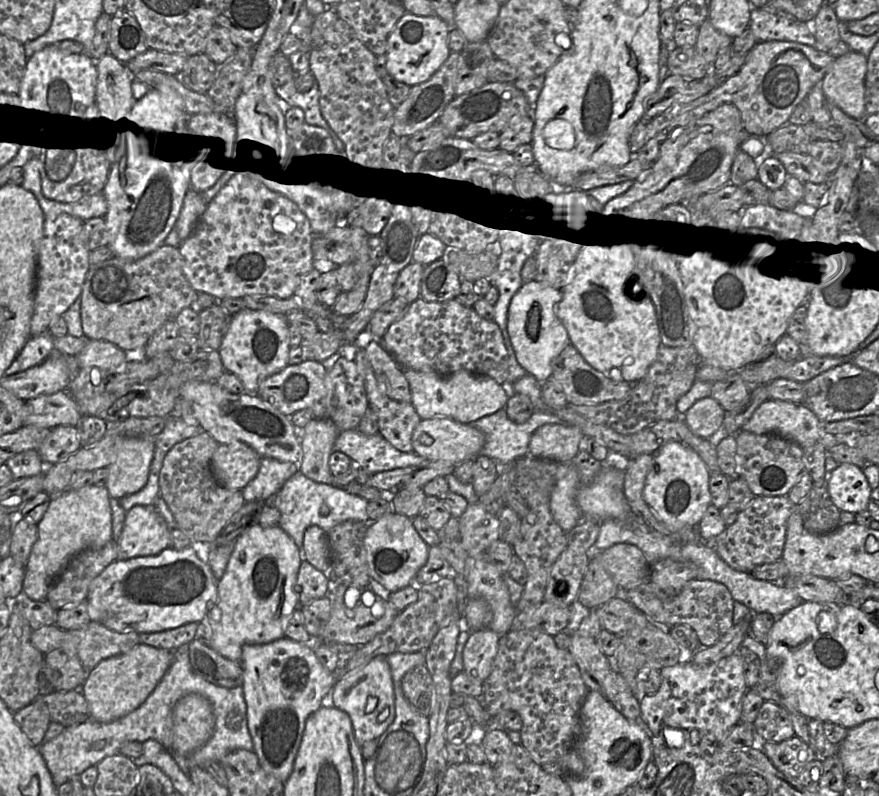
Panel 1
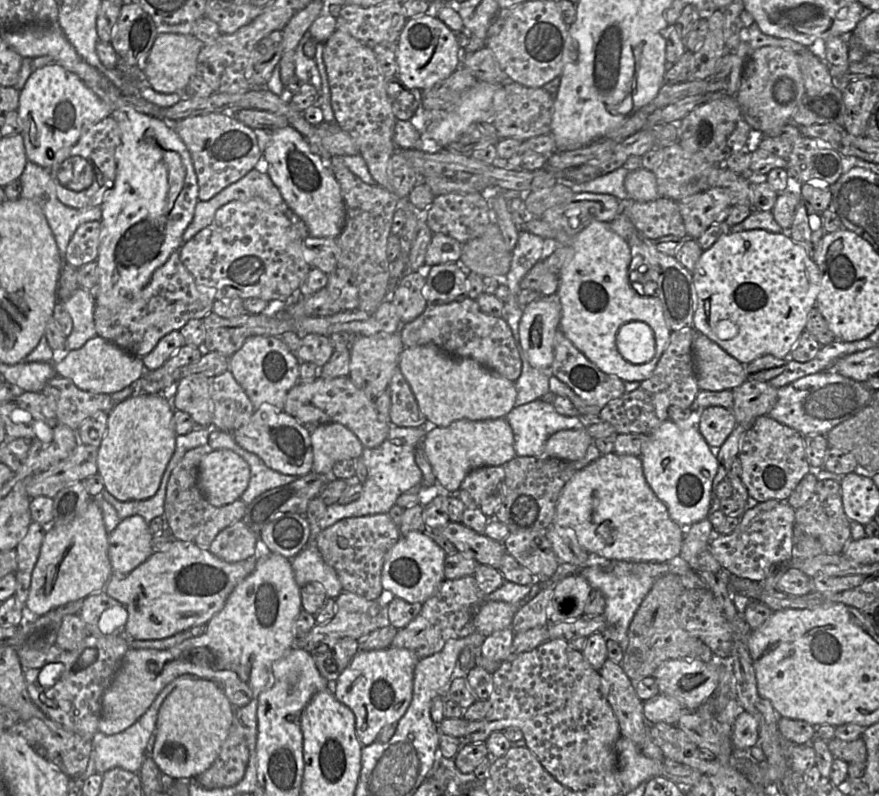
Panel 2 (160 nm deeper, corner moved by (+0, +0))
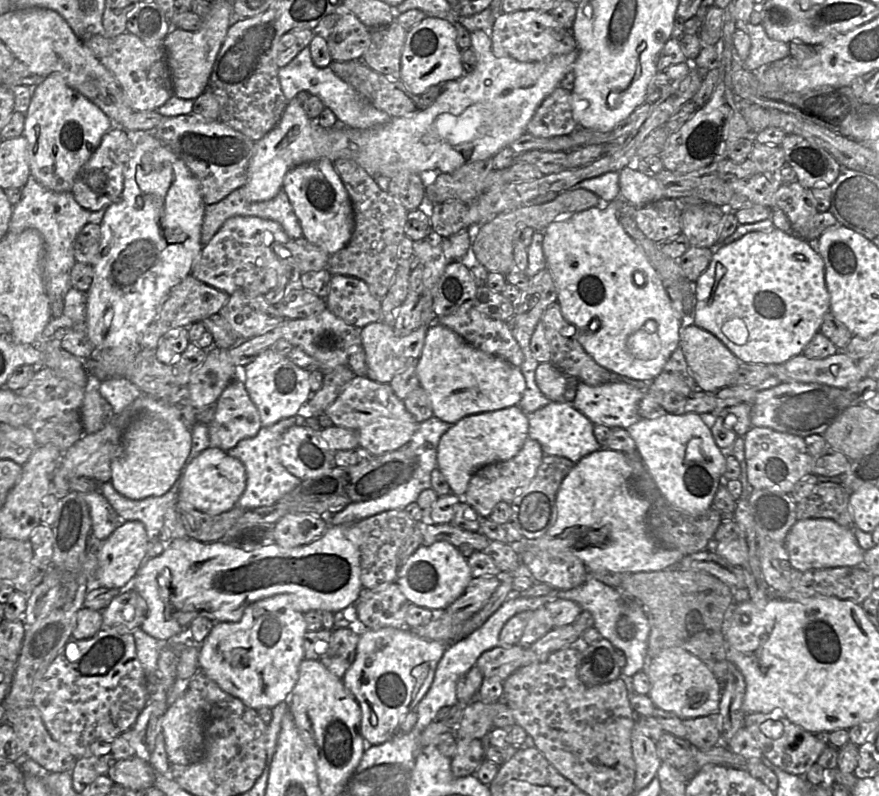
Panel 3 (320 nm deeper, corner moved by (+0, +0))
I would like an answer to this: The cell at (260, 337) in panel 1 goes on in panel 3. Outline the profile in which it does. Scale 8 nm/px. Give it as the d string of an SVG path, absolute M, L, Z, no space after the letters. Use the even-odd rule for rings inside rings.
M268 348L261 352L252 362L237 368L237 379L242 381L245 389L256 406L261 425L271 426L278 421L294 417L299 409L310 399L308 371L292 363L287 356L280 355Z

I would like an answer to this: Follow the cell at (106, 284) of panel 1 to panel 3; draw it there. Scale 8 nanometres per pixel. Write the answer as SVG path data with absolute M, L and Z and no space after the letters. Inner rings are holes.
M191 274L172 288L168 298L162 304L155 319L139 337L139 349L155 350L160 338L170 329L176 327L188 328L195 322L200 322L210 315L216 314L229 301L230 295L208 286Z

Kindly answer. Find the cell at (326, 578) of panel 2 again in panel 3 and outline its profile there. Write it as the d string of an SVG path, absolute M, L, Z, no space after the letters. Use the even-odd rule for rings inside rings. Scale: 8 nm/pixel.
M329 525L325 533L313 542L295 548L283 548L276 544L263 546L253 551L244 551L239 547L228 545L222 541L204 543L192 538L182 538L170 540L163 552L155 557L148 558L137 571L136 575L124 586L125 590L136 591L147 604L147 617L141 624L140 628L148 635L160 641L167 641L172 636L189 629L191 623L199 617L205 617L213 623L218 622L238 622L241 620L244 611L252 603L269 598L278 594L284 594L288 597L289 606L302 614L308 611L330 611L332 613L343 611L351 605L355 605L363 589L361 582L361 555L358 547L345 537L340 525Z

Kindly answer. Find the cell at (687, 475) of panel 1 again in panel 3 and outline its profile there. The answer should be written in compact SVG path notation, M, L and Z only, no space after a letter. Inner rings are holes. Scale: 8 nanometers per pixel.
M666 414L657 418L641 418L627 431L637 445L637 454L654 479L663 497L674 507L690 515L701 515L713 506L714 495L725 471L725 451L717 446L711 429L700 414Z

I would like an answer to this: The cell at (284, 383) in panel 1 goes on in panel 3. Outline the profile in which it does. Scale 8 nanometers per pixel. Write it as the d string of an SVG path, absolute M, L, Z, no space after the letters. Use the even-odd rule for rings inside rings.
M355 376L339 397L324 411L335 426L353 431L359 447L378 456L387 452L398 451L404 447L419 428L403 400L399 399L389 384L379 383L367 377Z

